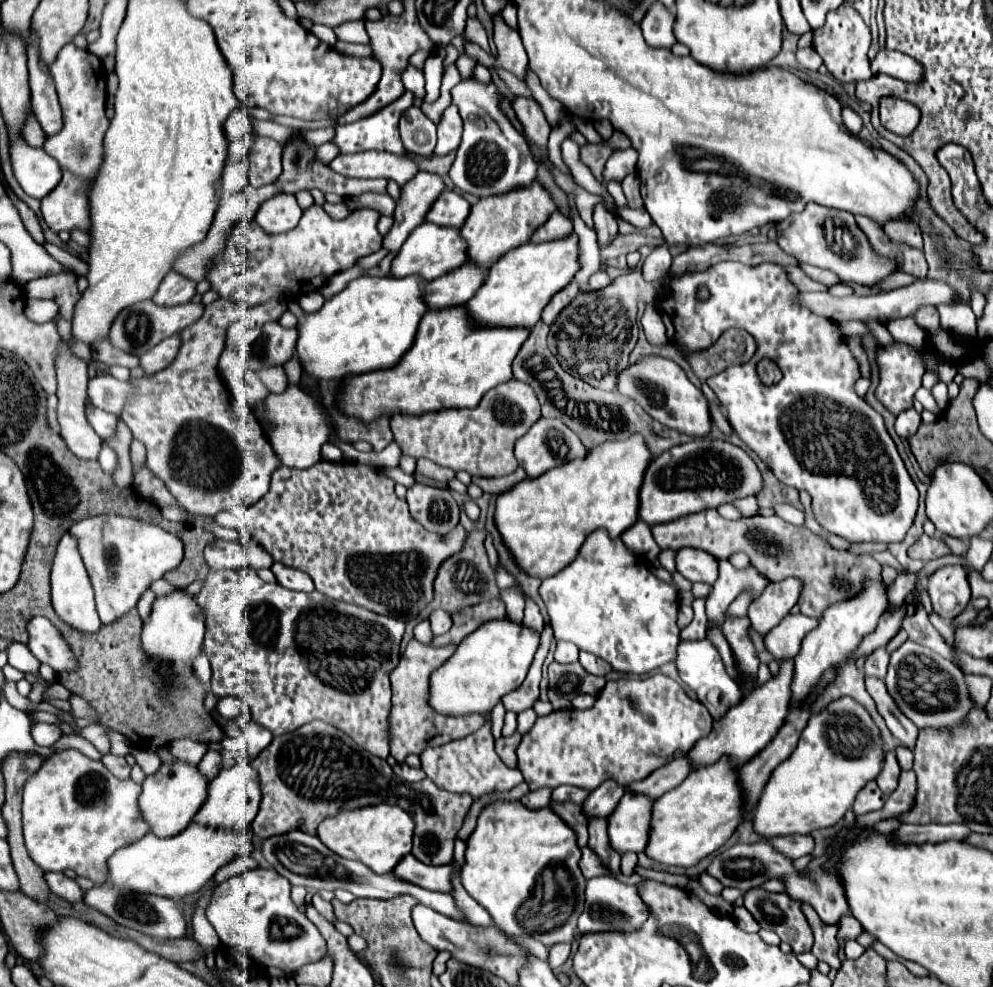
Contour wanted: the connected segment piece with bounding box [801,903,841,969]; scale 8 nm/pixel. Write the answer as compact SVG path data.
M807 903L801 905L801 911L803 911L803 915L807 917L807 921L809 921L809 925L811 925L813 933L815 933L815 945L813 945L811 953L813 953L819 961L825 961L825 963L829 963L831 967L839 969L841 961L839 961L839 957L837 957L837 949L839 949L839 947L837 947L838 923L834 925L823 923L823 921L817 917L815 909L813 909L811 905L807 905Z

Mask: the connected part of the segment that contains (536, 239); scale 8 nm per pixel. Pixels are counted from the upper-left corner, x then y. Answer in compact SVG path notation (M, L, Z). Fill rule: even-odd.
M559 211L551 213L549 219L533 233L531 241L533 243L545 243L545 241L557 241L557 239L565 239L569 237L573 231L573 223L571 219L563 217Z

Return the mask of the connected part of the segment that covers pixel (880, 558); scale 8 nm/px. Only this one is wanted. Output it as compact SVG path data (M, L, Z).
M888 550L883 552L875 552L872 554L872 557L876 559L881 565L890 564L892 567L897 568L899 574L904 573L904 570L900 566L899 562Z

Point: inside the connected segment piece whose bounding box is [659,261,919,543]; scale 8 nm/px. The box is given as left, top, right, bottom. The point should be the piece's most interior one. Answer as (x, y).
(812, 430)

